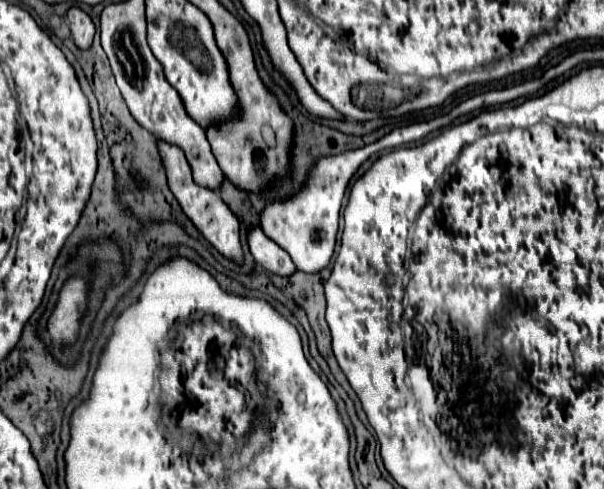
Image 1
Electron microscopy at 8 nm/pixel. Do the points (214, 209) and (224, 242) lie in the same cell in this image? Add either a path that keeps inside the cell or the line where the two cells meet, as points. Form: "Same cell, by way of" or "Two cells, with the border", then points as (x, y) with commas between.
Same cell, by way of (222, 232)

